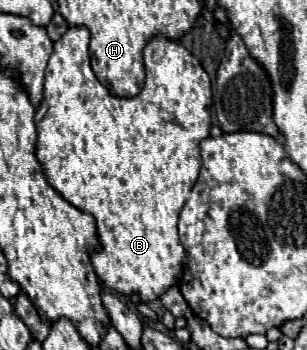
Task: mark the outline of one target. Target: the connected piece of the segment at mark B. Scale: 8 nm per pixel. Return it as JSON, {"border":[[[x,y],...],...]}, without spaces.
{"border":[[[71,26],[55,42],[55,48],[53,48],[53,54],[49,58],[47,72],[45,72],[45,94],[43,94],[43,102],[39,104],[39,108],[35,112],[35,124],[37,124],[37,134],[39,134],[39,138],[37,138],[37,158],[43,164],[43,170],[47,174],[47,180],[51,182],[51,186],[69,204],[73,204],[75,208],[79,208],[83,212],[89,212],[95,218],[95,222],[97,222],[97,240],[99,240],[101,248],[97,248],[97,250],[91,252],[91,264],[93,264],[97,276],[101,278],[101,282],[107,288],[111,288],[115,292],[121,292],[125,296],[137,292],[143,302],[153,302],[169,286],[177,284],[179,278],[181,278],[181,274],[183,274],[185,248],[181,246],[179,236],[177,236],[177,220],[179,220],[179,212],[185,206],[185,202],[187,202],[187,198],[189,198],[189,194],[191,194],[191,190],[193,190],[193,186],[197,182],[199,170],[201,170],[199,142],[209,136],[209,128],[211,128],[211,114],[209,114],[209,106],[211,106],[211,80],[209,80],[209,74],[203,70],[201,62],[185,46],[181,46],[177,40],[171,40],[171,38],[167,38],[163,34],[157,34],[143,48],[143,62],[145,62],[145,74],[147,74],[143,90],[137,96],[133,96],[133,98],[119,98],[119,96],[111,94],[97,80],[97,76],[93,74],[93,70],[91,70],[91,58],[89,58],[89,40],[91,40],[91,34],[89,34],[87,28],[83,28],[83,26]]]}

